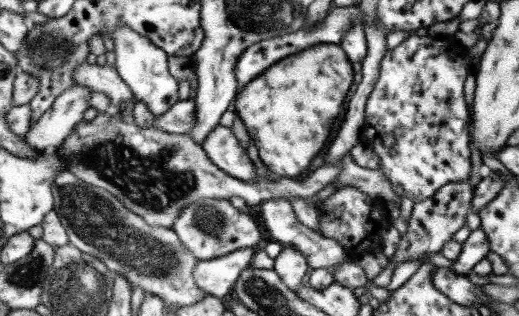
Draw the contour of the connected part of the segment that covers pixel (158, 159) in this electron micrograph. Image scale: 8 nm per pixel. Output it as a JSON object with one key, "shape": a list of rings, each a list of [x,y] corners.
{"shape":[[[108,111],[98,112],[89,123],[82,120],[65,143],[56,148],[56,154],[69,162],[69,170],[83,182],[109,192],[129,212],[141,216],[145,224],[167,229],[173,226],[185,206],[199,198],[228,200],[236,196],[250,208],[258,207],[271,198],[289,200],[289,197],[299,197],[305,200],[330,185],[341,172],[339,162],[317,166],[301,181],[281,177],[272,182],[263,179],[241,182],[215,167],[187,133],[163,132],[153,126],[139,128]]]}

